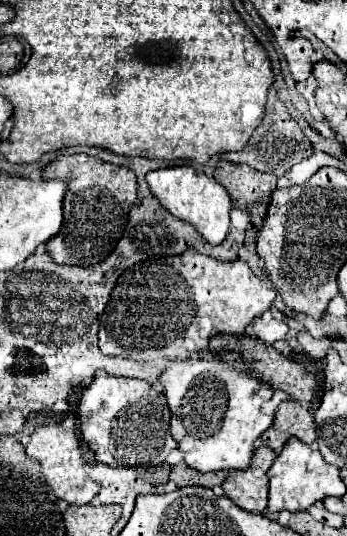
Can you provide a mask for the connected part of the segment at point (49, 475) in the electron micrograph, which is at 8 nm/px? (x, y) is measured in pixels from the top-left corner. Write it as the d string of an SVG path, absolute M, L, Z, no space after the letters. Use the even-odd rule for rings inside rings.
M43 425L37 427L35 433L29 437L29 443L25 447L27 455L39 461L41 473L47 479L47 485L53 489L53 493L71 503L71 505L87 505L91 499L99 493L99 485L89 479L89 475L83 469L83 457L79 449L79 439L73 431L63 429L61 425Z

